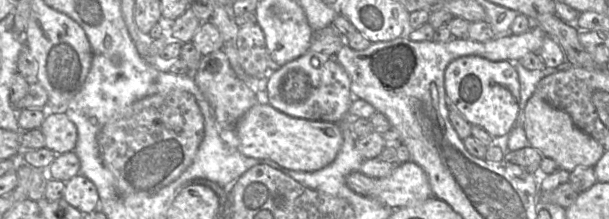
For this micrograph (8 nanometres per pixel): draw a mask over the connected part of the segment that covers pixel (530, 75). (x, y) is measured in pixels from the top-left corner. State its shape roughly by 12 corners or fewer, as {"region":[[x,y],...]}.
{"region":[[506,60],[515,67],[520,83],[519,113],[522,126],[527,101],[543,78],[573,67],[565,61],[557,67],[527,70],[520,60]]}

